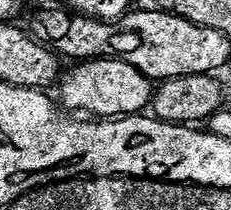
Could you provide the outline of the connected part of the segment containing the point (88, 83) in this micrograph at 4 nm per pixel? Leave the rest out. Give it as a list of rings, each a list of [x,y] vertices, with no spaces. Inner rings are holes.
[[[100,56],[92,58],[81,66],[63,75],[59,83],[60,94],[64,97],[63,105],[69,106],[69,111],[85,110],[85,115],[95,116],[100,120],[111,120],[121,116],[136,116],[147,111],[152,105],[154,93],[153,79],[143,74],[138,68],[131,66],[119,56]]]

